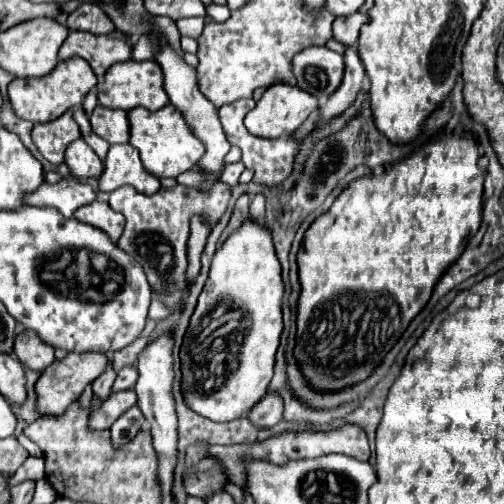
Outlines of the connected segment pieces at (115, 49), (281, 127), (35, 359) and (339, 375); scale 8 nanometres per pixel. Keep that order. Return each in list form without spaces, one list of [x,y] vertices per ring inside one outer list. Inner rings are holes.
[[[72,30],[60,46],[58,58],[68,60],[74,56],[84,58],[92,66],[94,74],[100,78],[110,66],[130,60],[132,44],[116,36],[96,36],[90,32]]]
[[[274,84],[270,86],[264,96],[260,98],[260,102],[256,104],[254,110],[250,110],[244,118],[244,124],[248,128],[250,134],[256,134],[260,138],[280,138],[280,136],[292,136],[302,122],[318,108],[318,100],[300,90],[298,86],[288,86],[288,84]]]
[[[22,332],[14,342],[14,356],[30,370],[42,372],[54,360],[54,348],[44,344],[34,332]]]
[[[440,132],[432,140],[428,140],[422,148],[412,152],[408,158],[396,162],[390,166],[390,170],[382,172],[380,176],[364,176],[346,186],[346,190],[340,192],[340,196],[334,200],[328,212],[320,214],[310,228],[304,234],[300,252],[298,252],[298,274],[302,284],[302,294],[298,300],[298,332],[296,332],[296,348],[294,356],[302,366],[304,376],[310,380],[310,384],[322,392],[336,392],[340,388],[346,388],[350,384],[356,384],[364,378],[368,378],[376,364],[384,358],[384,354],[396,344],[396,340],[402,336],[402,332],[408,328],[410,320],[424,308],[428,302],[434,284],[444,274],[444,270],[460,256],[460,252],[466,246],[466,240],[476,234],[482,220],[482,196],[484,196],[484,174],[480,168],[480,152],[478,152],[478,140],[470,132]]]

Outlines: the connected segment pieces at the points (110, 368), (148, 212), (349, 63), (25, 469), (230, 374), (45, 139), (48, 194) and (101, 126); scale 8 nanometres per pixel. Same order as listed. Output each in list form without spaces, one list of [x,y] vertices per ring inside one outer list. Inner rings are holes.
[[[108,362],[106,370],[92,382],[92,390],[94,390],[94,394],[100,396],[100,398],[108,398],[110,392],[112,392],[112,384],[114,384],[114,380],[116,380],[116,370],[114,370],[114,364]]]
[[[216,184],[208,194],[200,194],[196,188],[186,186],[174,186],[174,188],[160,188],[156,194],[146,196],[136,192],[132,186],[122,186],[116,192],[108,196],[108,204],[112,210],[122,212],[126,216],[126,228],[118,240],[118,246],[126,250],[146,272],[148,282],[152,284],[152,304],[150,304],[150,318],[164,320],[168,318],[184,290],[184,270],[188,264],[186,258],[186,240],[190,234],[190,218],[192,214],[208,214],[210,210],[210,222],[216,224],[222,212],[226,210],[230,200],[230,190],[226,184]]]
[[[354,46],[346,48],[344,52],[344,62],[346,62],[346,70],[344,70],[344,78],[340,88],[328,98],[326,106],[320,108],[320,120],[328,120],[332,116],[338,116],[340,112],[344,112],[356,98],[358,90],[362,88],[362,76],[364,76],[364,64],[358,56],[358,50]]]
[[[28,456],[24,460],[24,464],[18,468],[18,474],[14,478],[10,478],[10,486],[22,482],[22,480],[28,480],[28,478],[34,478],[34,480],[40,480],[44,478],[44,460],[42,458],[36,458],[36,456]]]
[[[246,218],[216,250],[208,280],[180,348],[182,390],[186,404],[194,412],[214,422],[230,422],[246,416],[268,392],[284,330],[282,298],[282,266],[276,256],[272,232],[262,222]],[[220,302],[232,308],[226,308],[226,316],[222,316],[222,312],[220,316],[212,314]]]
[[[72,110],[64,112],[60,118],[52,122],[34,124],[34,130],[32,130],[32,140],[36,148],[52,164],[62,164],[64,150],[68,148],[70,142],[78,138],[80,138],[80,130],[72,118]]]
[[[64,178],[58,184],[42,184],[36,194],[26,196],[26,204],[56,208],[64,218],[70,218],[80,206],[92,204],[98,192],[76,178]]]
[[[98,106],[90,114],[90,124],[94,132],[100,138],[104,138],[108,144],[126,144],[130,138],[128,118],[124,110],[112,110],[112,108]]]

